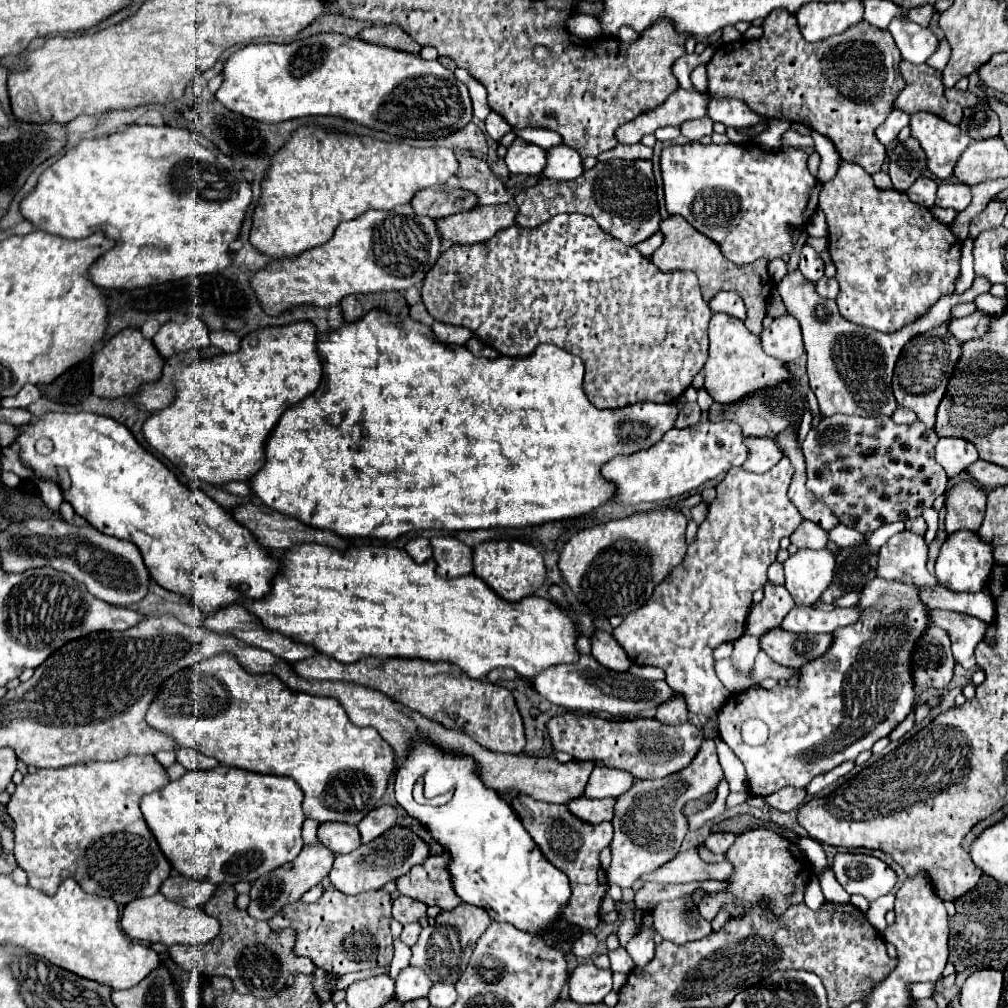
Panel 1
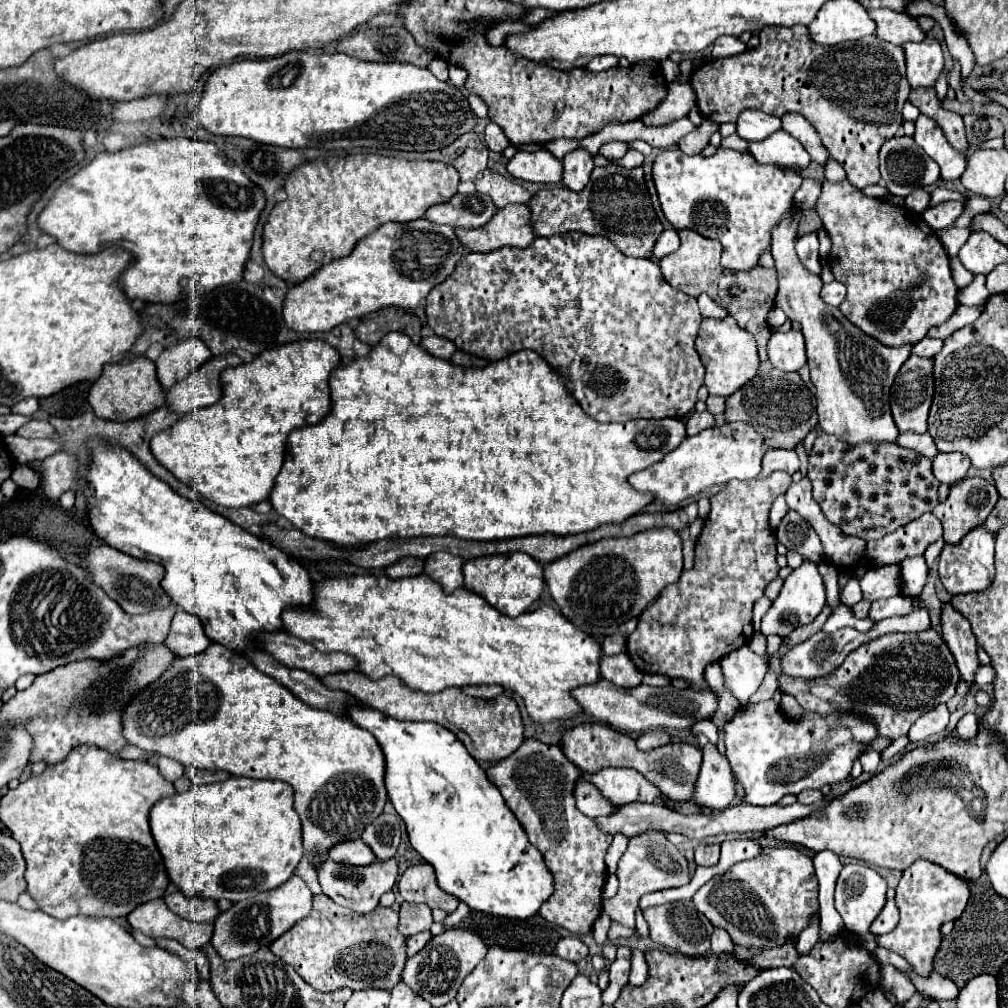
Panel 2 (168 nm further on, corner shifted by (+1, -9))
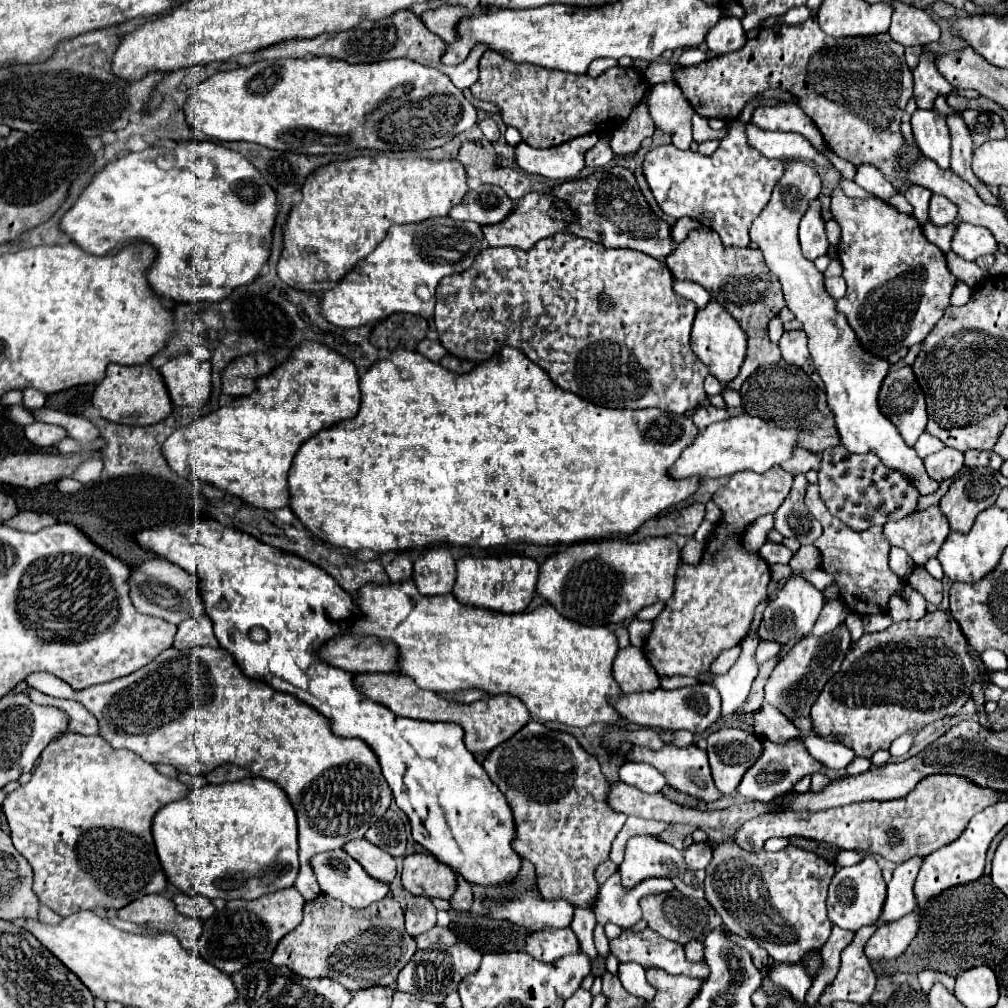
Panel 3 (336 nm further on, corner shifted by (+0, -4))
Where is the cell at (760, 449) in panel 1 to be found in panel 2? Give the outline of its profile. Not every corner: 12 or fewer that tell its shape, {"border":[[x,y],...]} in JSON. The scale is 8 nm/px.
{"border":[[769,449],[763,457],[767,477],[773,471],[793,475],[801,461],[795,451]]}

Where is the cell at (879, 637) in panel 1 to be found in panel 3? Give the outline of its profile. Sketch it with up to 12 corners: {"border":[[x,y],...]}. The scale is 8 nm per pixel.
{"border":[[800,740],[774,744],[744,774],[738,792],[770,802],[824,770]]}

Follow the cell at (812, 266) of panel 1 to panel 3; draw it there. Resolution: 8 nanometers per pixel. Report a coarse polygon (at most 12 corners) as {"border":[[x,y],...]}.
{"border":[[820,202],[800,220],[800,246],[808,260],[828,252]]}

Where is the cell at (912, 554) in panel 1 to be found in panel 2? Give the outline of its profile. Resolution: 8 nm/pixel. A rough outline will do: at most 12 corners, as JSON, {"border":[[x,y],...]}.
{"border":[[899,565],[871,567],[861,577],[863,597],[895,597]]}

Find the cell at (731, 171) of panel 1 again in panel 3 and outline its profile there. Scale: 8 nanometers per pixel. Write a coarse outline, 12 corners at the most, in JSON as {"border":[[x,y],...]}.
{"border":[[746,124],[710,156],[652,148],[644,176],[664,214],[690,216],[726,248],[784,176]]}

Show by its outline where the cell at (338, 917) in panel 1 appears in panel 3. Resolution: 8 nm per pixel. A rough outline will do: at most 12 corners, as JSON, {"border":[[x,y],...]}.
{"border":[[320,894],[272,964],[356,992],[392,986],[414,952],[404,910]]}

